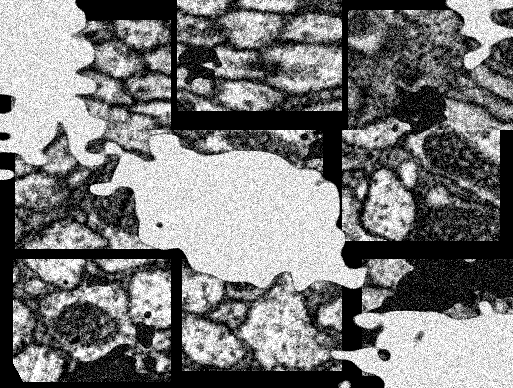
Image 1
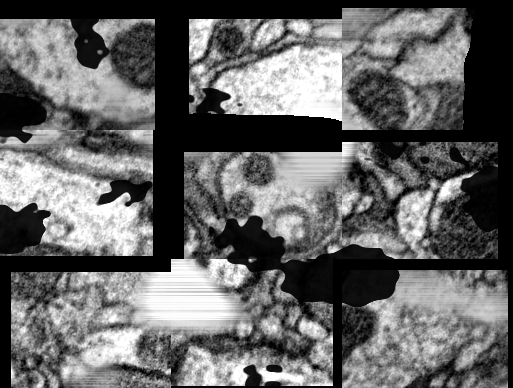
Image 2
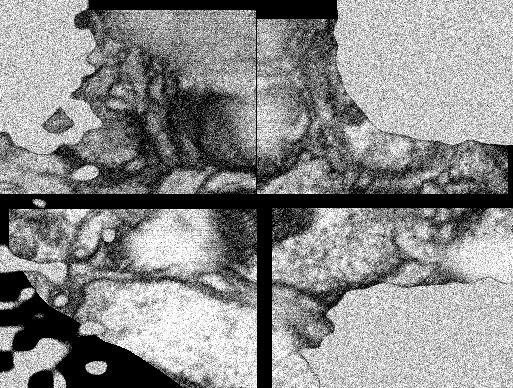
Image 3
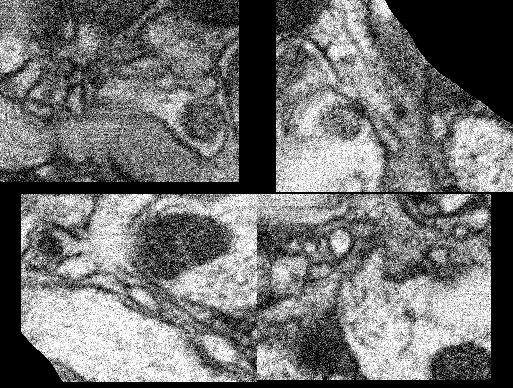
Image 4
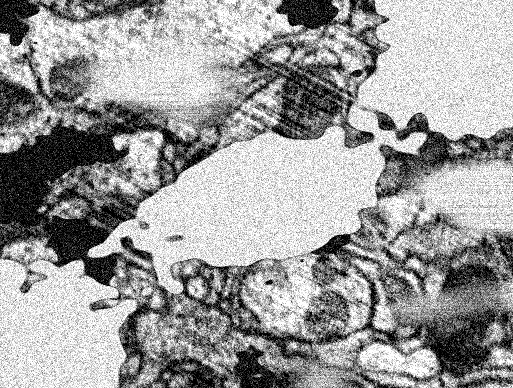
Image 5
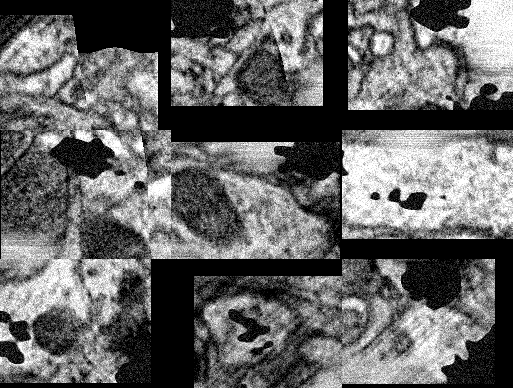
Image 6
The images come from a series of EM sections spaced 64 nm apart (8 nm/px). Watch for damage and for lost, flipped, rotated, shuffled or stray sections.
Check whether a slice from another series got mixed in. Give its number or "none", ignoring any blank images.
1

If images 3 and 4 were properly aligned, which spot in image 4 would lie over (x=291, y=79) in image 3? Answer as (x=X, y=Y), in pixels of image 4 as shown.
(x=215, y=96)

